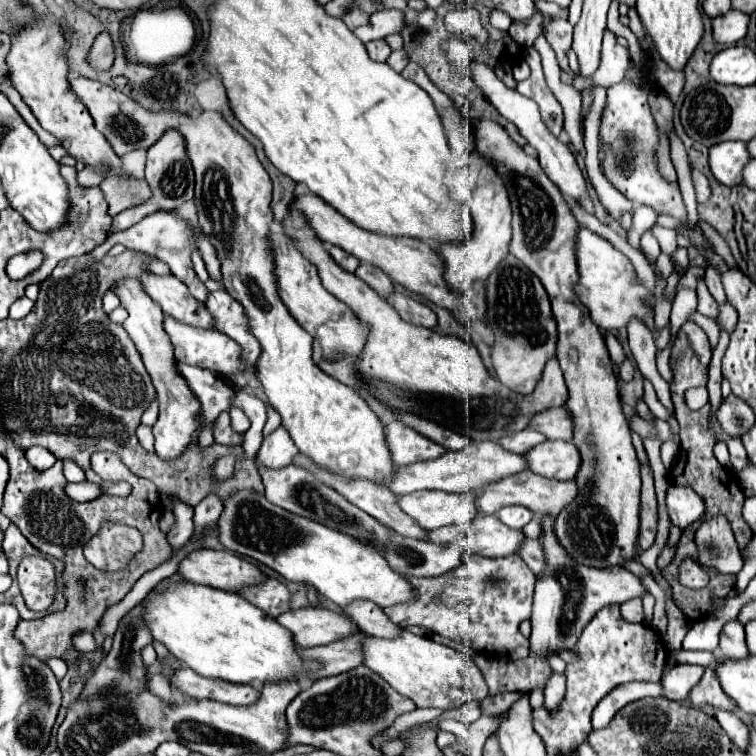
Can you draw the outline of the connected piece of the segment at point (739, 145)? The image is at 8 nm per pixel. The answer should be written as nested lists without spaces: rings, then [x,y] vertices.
[[[725,141],[709,149],[711,173],[719,183],[727,187],[743,183],[741,171],[747,165],[747,161],[749,161],[749,153],[743,141]]]

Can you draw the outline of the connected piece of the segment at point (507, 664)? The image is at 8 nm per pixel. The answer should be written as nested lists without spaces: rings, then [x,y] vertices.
[[[435,635],[433,639],[437,643],[449,645],[453,649],[461,651],[463,655],[471,657],[479,665],[479,669],[489,685],[489,695],[497,695],[497,693],[505,693],[505,691],[531,693],[533,689],[545,689],[545,685],[553,673],[545,659],[539,659],[533,655],[519,659],[519,661],[487,659],[483,653],[475,653],[475,651],[467,649],[467,645],[459,645],[451,639],[445,639],[439,635]]]

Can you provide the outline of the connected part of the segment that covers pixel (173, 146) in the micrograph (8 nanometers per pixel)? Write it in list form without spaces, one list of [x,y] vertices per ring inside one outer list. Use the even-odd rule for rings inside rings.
[[[167,129],[167,133],[147,151],[147,169],[145,169],[145,179],[153,191],[153,197],[133,209],[127,209],[123,213],[119,213],[113,219],[113,227],[111,231],[121,231],[131,227],[133,223],[141,221],[147,213],[153,213],[157,209],[175,209],[181,203],[193,199],[193,165],[187,157],[187,149],[185,149],[185,141],[183,135],[177,129]]]

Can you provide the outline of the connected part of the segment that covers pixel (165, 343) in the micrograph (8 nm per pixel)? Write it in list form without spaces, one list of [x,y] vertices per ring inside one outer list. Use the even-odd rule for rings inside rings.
[[[137,279],[119,281],[117,297],[121,299],[125,309],[129,311],[129,317],[125,319],[123,327],[129,333],[129,337],[133,339],[137,351],[141,353],[141,359],[147,367],[147,373],[151,375],[153,385],[157,389],[159,419],[153,425],[155,453],[165,461],[179,459],[185,453],[185,449],[193,443],[193,435],[199,429],[199,425],[203,423],[203,411],[199,409],[199,399],[191,393],[191,389],[187,389],[187,381],[183,381],[179,377],[179,373],[175,373],[177,359],[175,359],[175,353],[173,353],[171,343],[167,339],[167,333],[163,329],[165,315],[159,309],[159,305],[155,305],[155,301],[151,301],[151,297],[147,297],[143,293]]]

